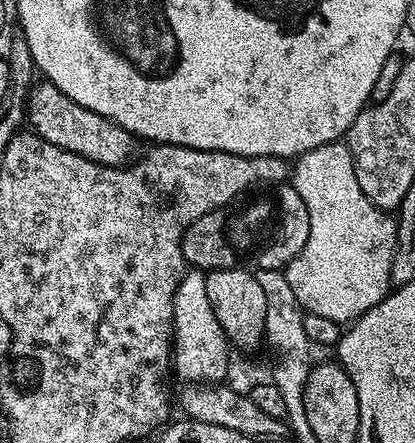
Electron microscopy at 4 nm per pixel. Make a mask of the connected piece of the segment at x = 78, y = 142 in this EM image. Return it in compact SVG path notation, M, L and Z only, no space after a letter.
M47 81L37 82L33 86L28 98L26 119L29 124L32 122L31 130L40 138L50 141L50 145L58 145L70 153L78 153L107 167L123 167L133 162L137 154L138 139L131 131L78 105L70 97L66 97L62 89Z

